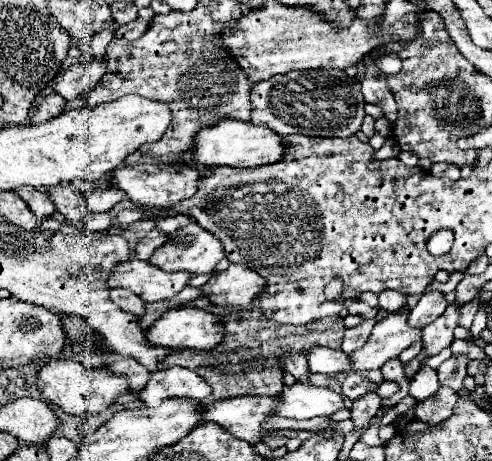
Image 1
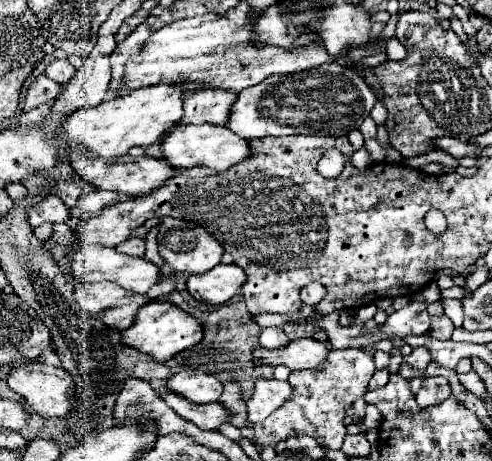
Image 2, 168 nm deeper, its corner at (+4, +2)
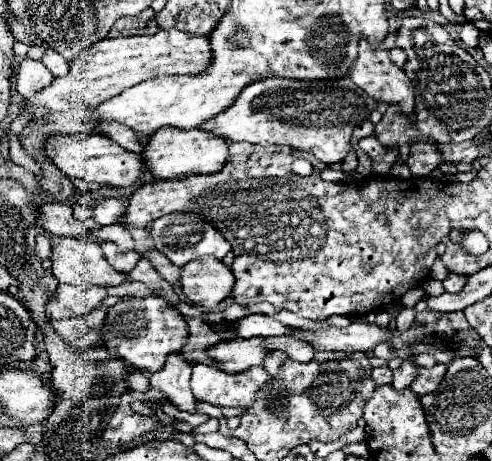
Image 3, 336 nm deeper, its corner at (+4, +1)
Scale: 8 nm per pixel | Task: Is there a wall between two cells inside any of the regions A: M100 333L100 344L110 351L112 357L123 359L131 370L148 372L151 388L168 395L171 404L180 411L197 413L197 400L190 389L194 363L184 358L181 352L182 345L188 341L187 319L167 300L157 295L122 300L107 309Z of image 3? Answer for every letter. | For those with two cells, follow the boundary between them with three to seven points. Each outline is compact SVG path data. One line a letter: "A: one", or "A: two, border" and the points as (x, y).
A: two, border (180, 352), (171, 353), (156, 372), (149, 374)

